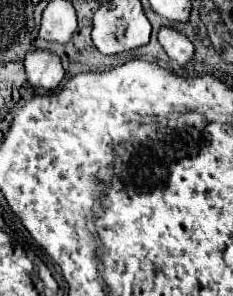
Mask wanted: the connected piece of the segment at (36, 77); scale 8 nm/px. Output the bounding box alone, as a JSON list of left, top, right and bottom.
[24,49,64,91]

